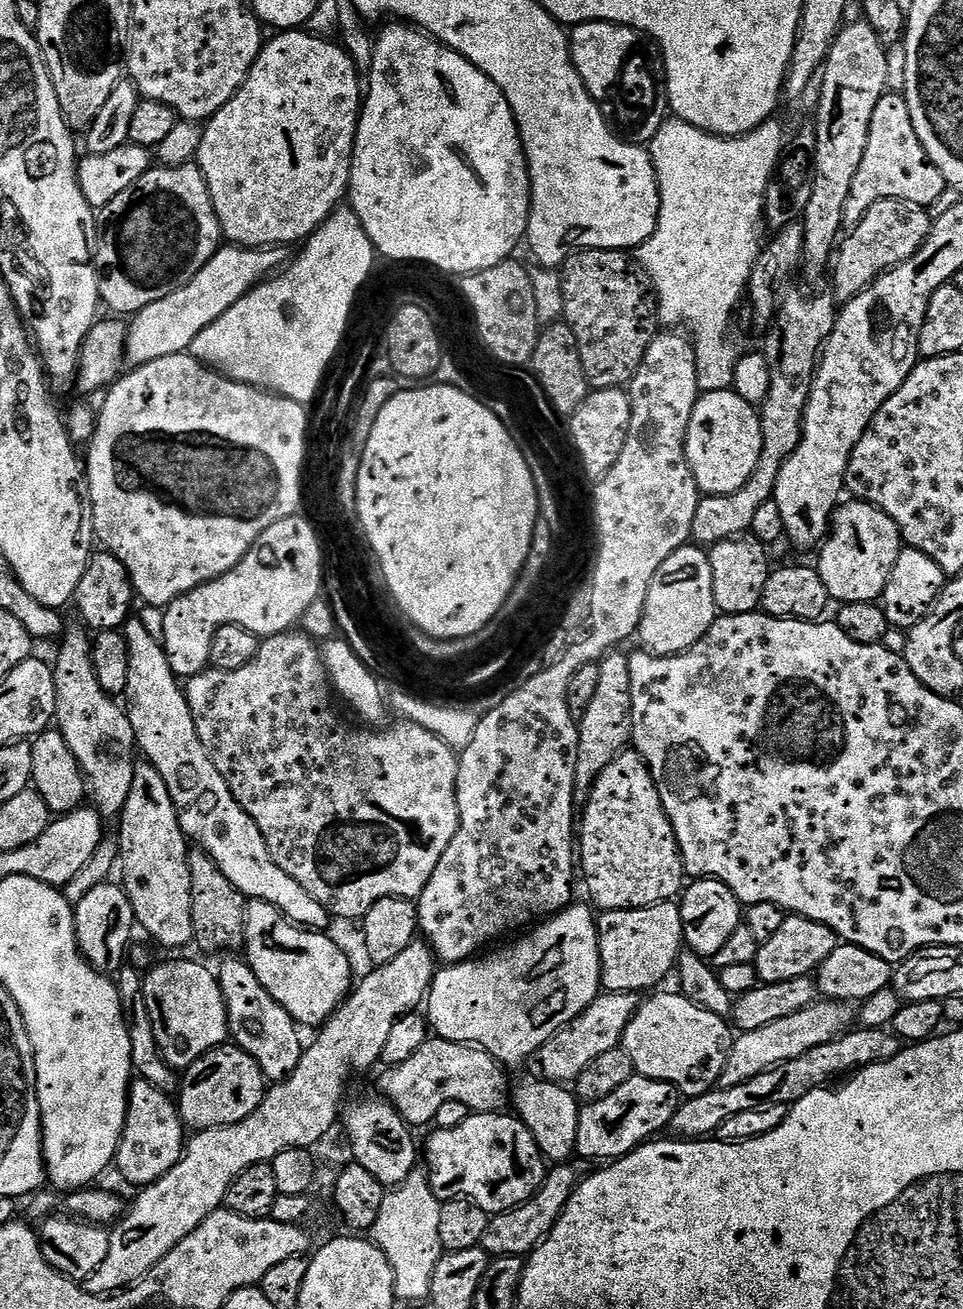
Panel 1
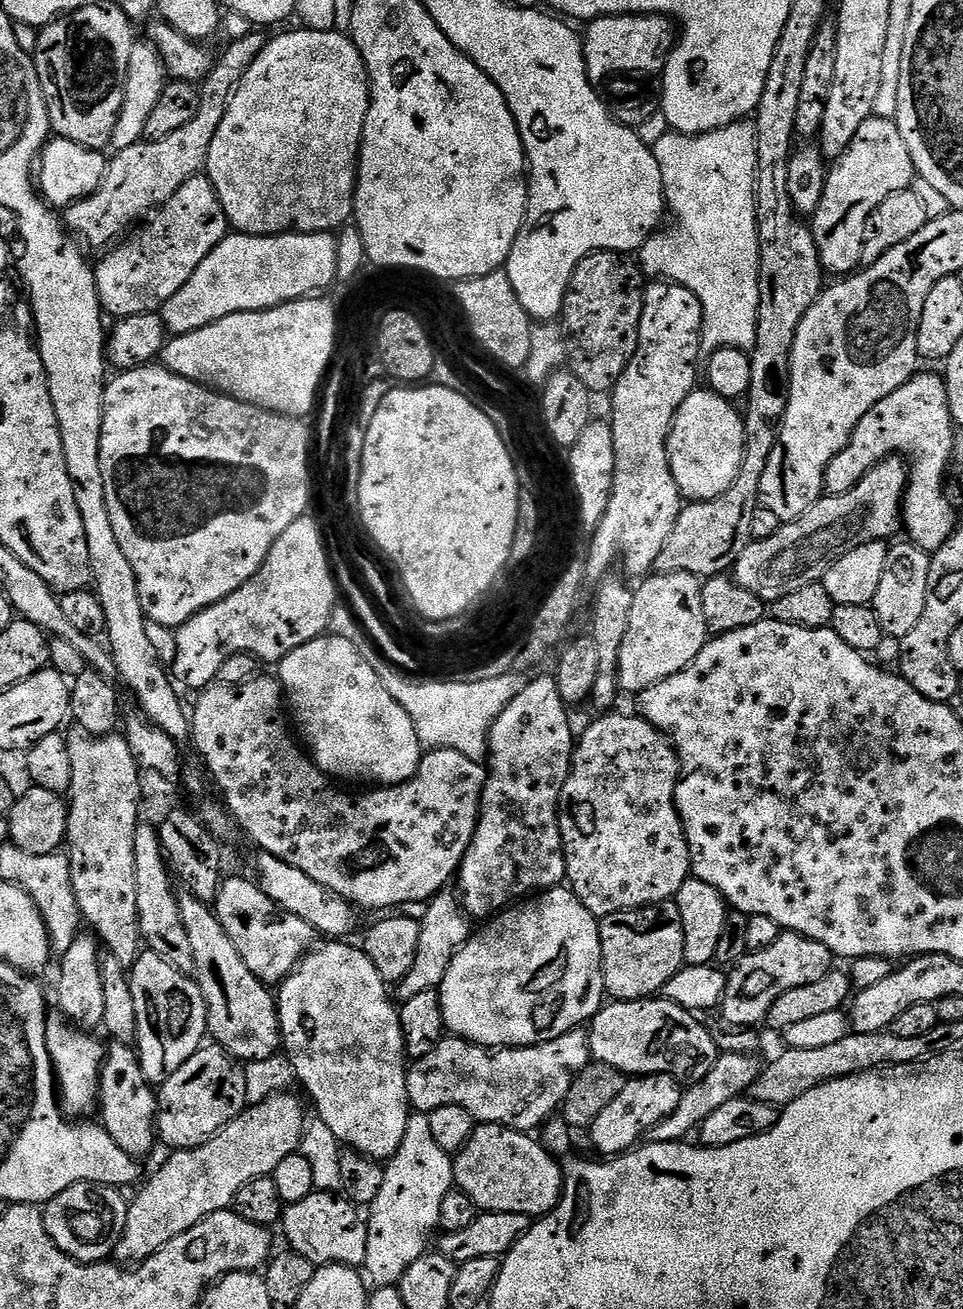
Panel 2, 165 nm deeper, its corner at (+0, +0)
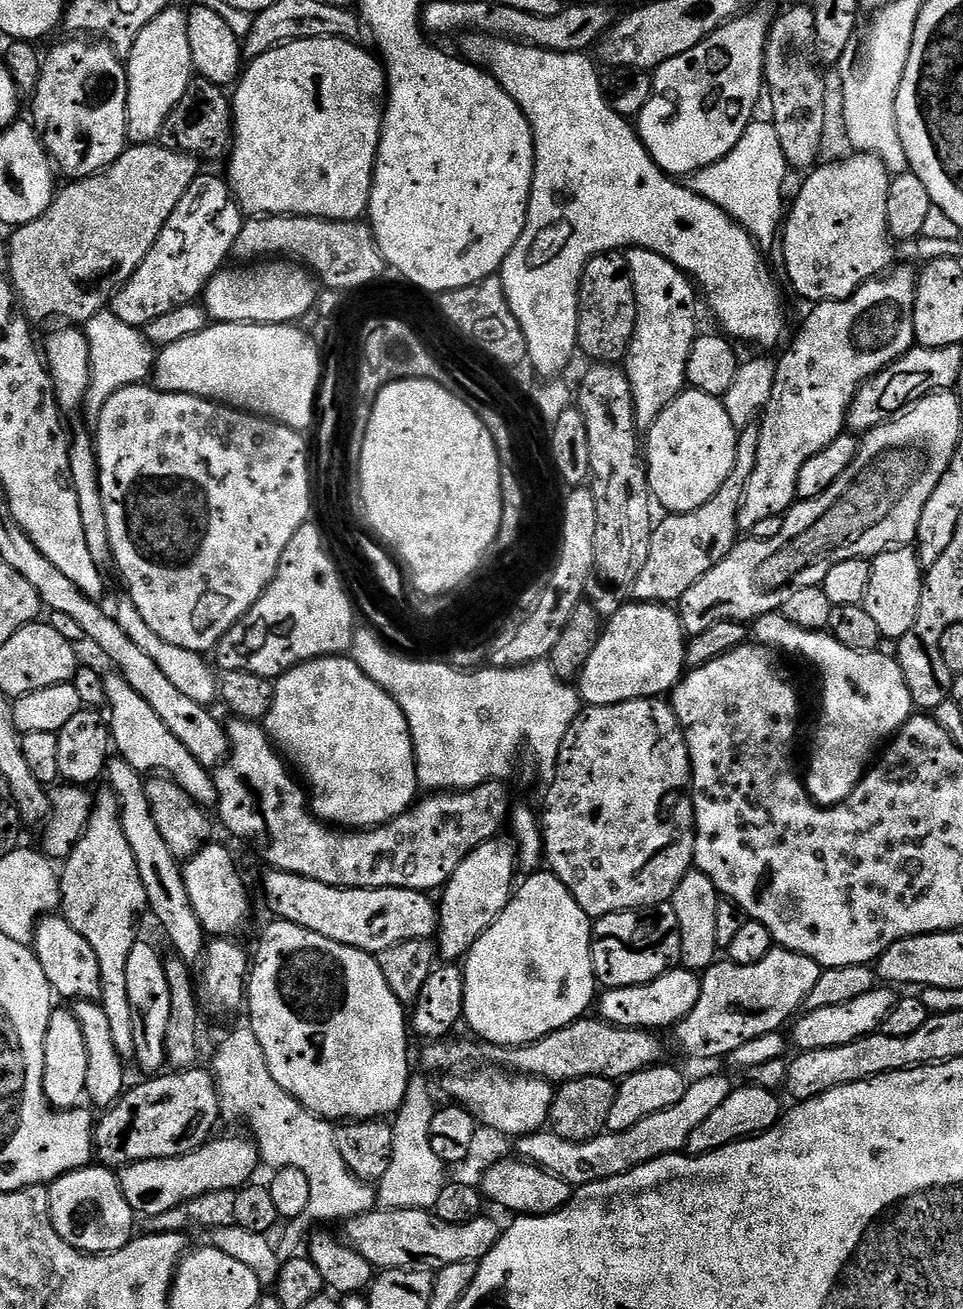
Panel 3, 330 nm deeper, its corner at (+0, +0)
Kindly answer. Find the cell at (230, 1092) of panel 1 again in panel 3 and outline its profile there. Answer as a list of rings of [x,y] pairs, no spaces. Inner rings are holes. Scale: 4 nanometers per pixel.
[[[197,1066],[167,1074],[169,1076],[144,1080],[137,1088],[129,1087],[101,1115],[104,1116],[101,1120],[99,1117],[94,1128],[94,1152],[101,1165],[123,1166],[143,1160],[184,1156],[207,1144],[217,1131],[216,1123],[222,1120],[220,1095],[211,1071]]]

